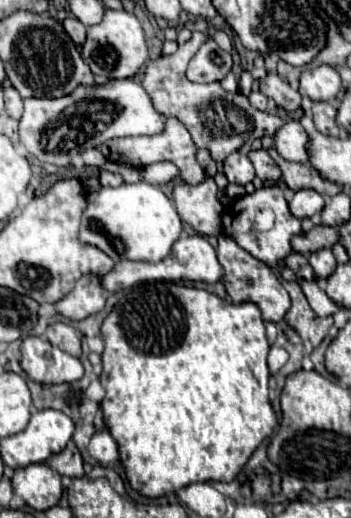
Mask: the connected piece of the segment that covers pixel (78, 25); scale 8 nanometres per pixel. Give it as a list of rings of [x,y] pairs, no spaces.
[[[67,17],[67,19],[63,21],[63,27],[65,27],[67,35],[73,39],[73,43],[75,43],[77,47],[81,47],[81,45],[85,43],[85,31],[87,31],[87,27],[85,27],[79,19]]]

